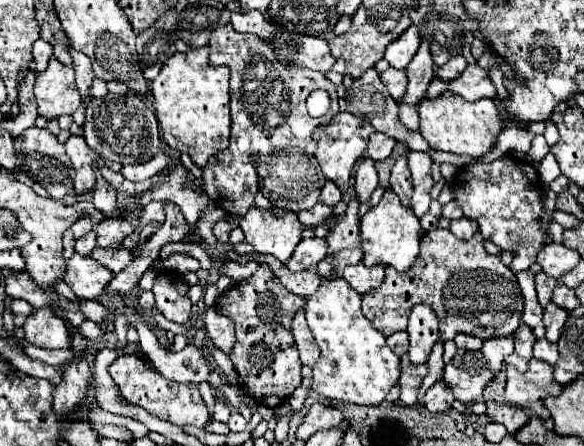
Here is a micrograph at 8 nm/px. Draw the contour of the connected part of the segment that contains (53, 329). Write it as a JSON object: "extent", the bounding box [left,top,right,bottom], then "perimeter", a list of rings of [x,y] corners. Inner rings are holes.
{"extent":[22,307,70,349],"perimeter":[[[48,307],[32,309],[22,329],[26,333],[26,341],[30,341],[36,347],[46,347],[46,349],[70,347],[70,331],[66,323],[60,317],[56,317]]]}

